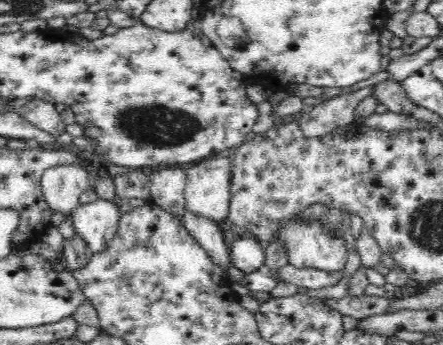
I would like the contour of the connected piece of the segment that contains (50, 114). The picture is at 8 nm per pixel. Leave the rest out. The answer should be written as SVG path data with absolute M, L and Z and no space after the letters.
M29 99L28 103L19 109L18 114L35 127L39 127L55 137L66 133L66 125L55 108L55 104L50 101Z

